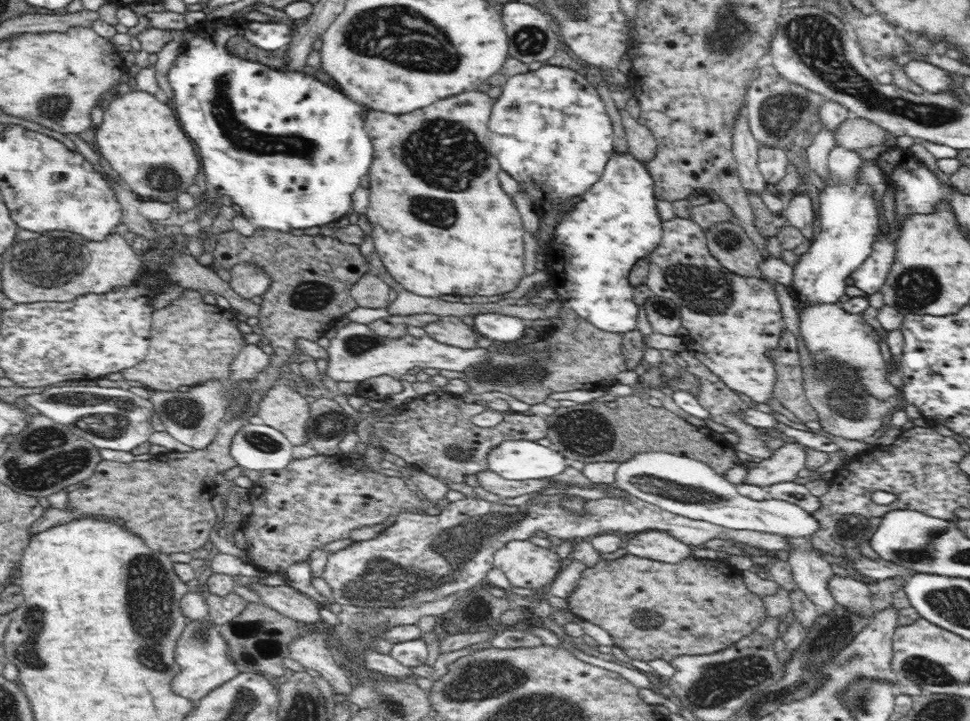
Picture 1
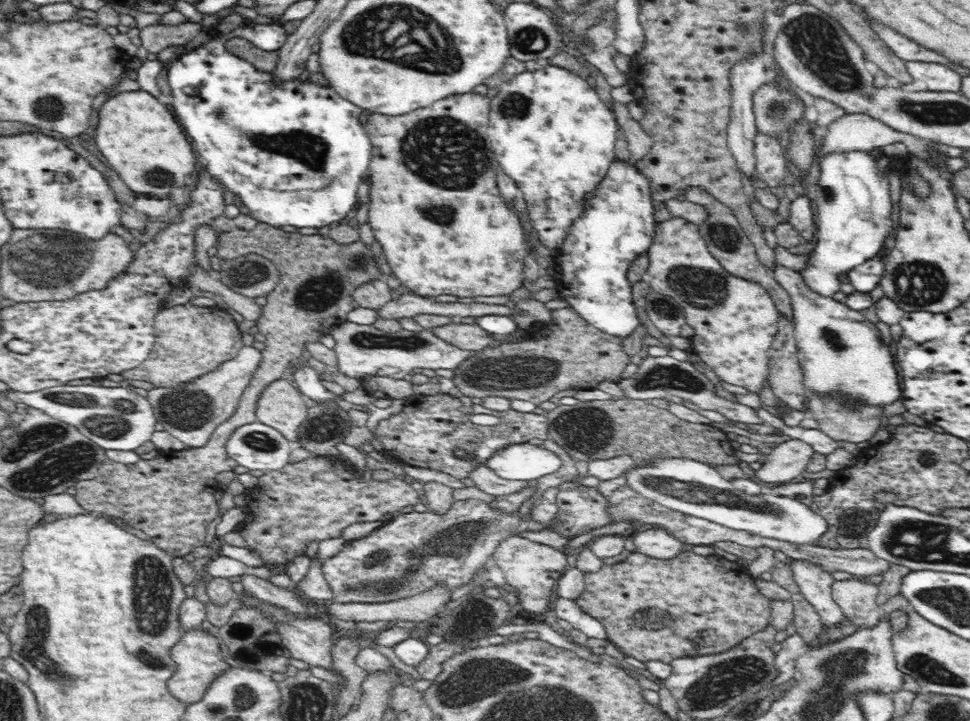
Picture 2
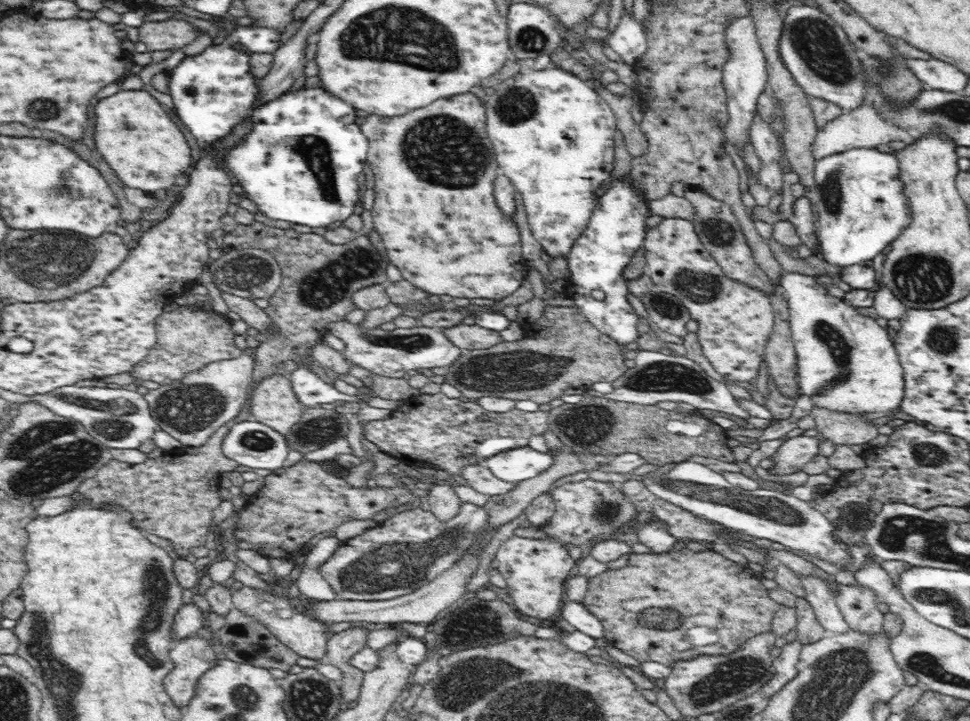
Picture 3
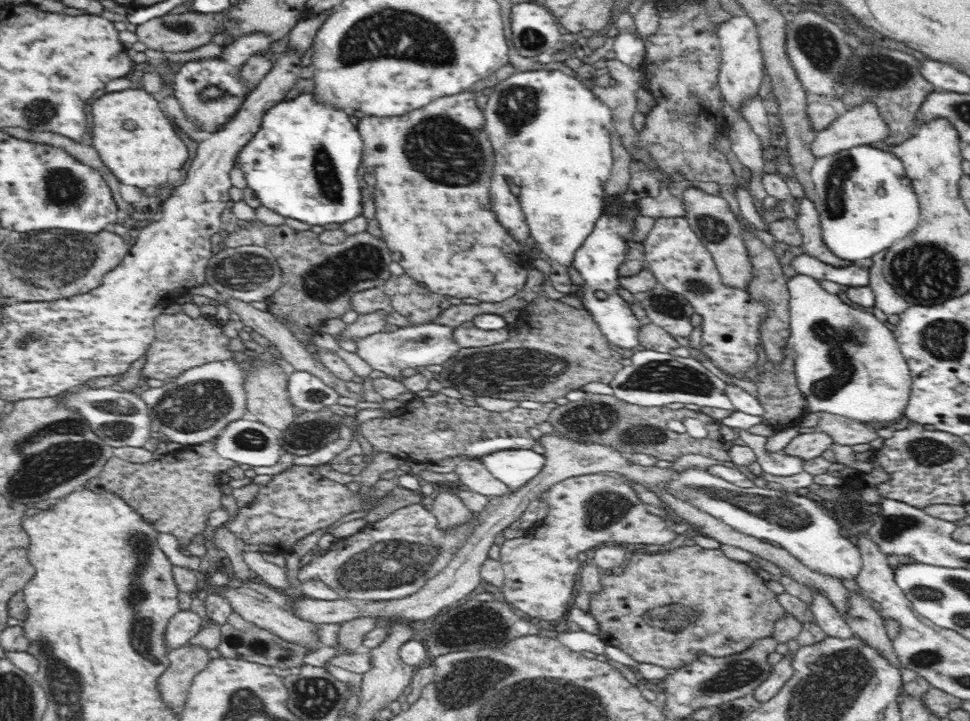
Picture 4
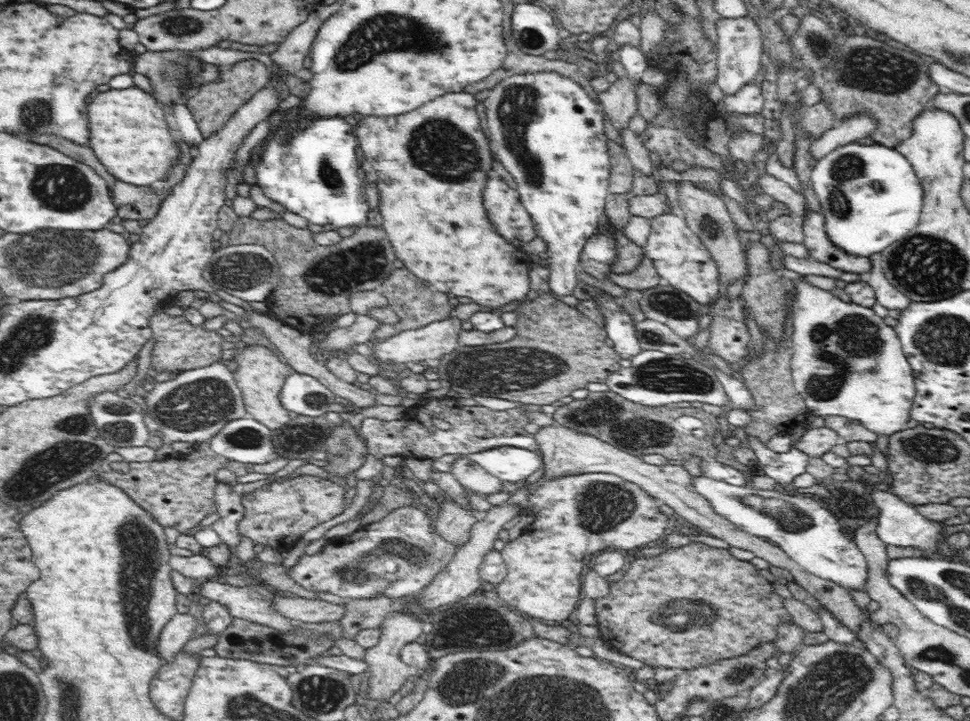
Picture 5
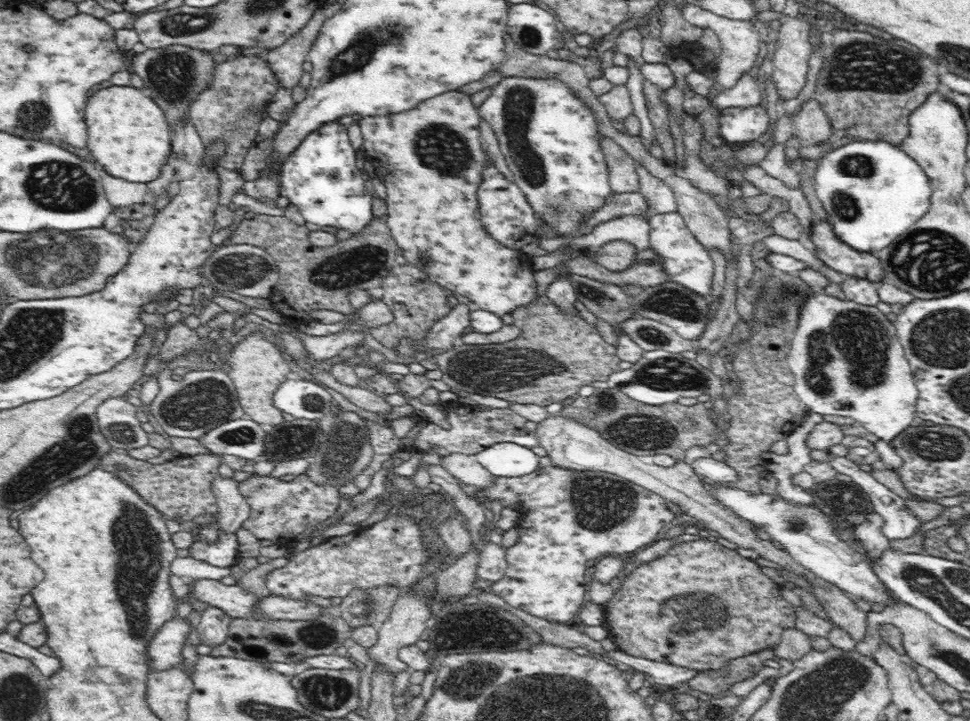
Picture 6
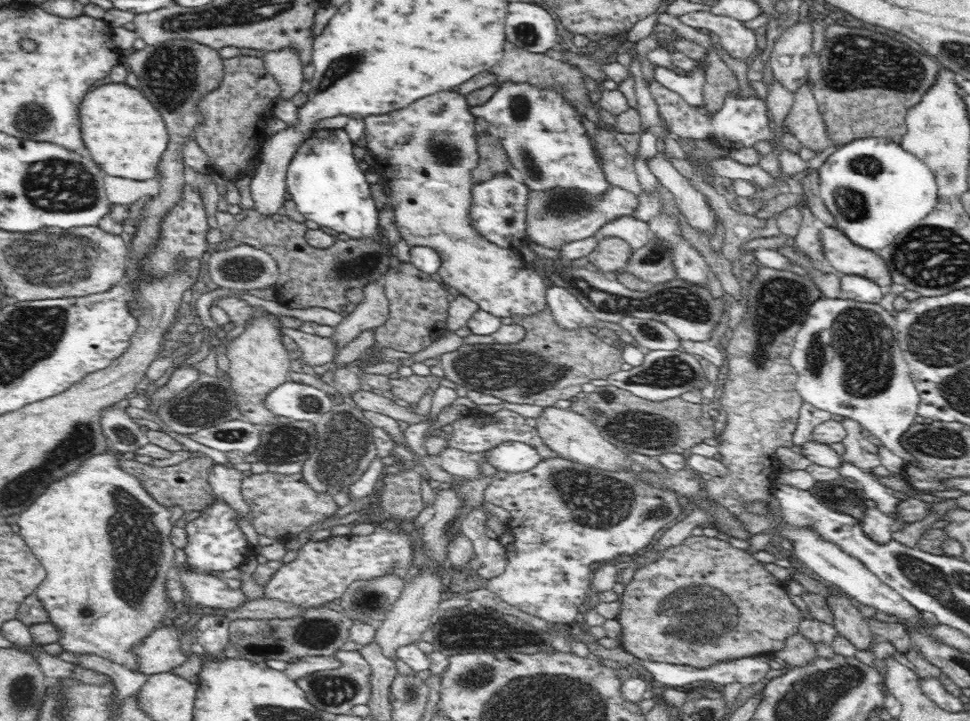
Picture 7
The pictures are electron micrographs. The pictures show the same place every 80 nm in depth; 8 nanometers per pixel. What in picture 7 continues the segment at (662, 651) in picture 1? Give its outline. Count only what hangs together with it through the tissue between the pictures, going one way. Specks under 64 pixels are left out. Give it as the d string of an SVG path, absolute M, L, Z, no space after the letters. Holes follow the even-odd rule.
M692 535L679 546L666 550L657 560L638 569L622 595L616 596L622 602L619 616L616 618L623 628L622 644L620 646L639 659L698 667L699 669L708 668L713 663L722 662L723 660L759 655L760 653L774 654L776 651L782 650L786 636L799 632L799 626L804 617L803 613L798 610L798 606L795 606L790 599L790 593L786 590L784 583L766 570L764 565L764 563L754 559L753 554L750 554L747 550L738 550L738 548L730 546L724 537L717 535L715 538L711 538L704 535Z

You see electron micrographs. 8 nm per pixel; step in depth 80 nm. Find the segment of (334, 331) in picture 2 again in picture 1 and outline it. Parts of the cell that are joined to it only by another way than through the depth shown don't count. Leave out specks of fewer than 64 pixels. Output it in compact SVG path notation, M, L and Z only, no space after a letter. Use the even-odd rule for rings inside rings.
M350 321L336 328L336 336L330 340L328 351L327 375L336 382L362 383L366 378L389 374L400 379L412 368L436 368L436 370L466 370L469 366L489 361L488 349L461 349L438 342L430 336L414 337L409 333L397 339L374 333L370 327L360 322Z

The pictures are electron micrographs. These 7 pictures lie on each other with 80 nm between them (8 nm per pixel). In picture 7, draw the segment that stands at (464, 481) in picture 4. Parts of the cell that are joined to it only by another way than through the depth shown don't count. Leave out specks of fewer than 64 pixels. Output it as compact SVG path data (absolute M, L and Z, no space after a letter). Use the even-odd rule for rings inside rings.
M447 447L438 456L439 466L446 473L454 475L458 479L474 480L478 478L479 453L469 453L463 450Z

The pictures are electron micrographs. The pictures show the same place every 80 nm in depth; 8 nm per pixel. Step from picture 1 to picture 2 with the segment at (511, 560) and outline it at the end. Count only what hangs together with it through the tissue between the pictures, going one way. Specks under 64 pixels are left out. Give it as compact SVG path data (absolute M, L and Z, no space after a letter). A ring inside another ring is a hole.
M510 536L502 541L492 556L492 562L502 571L508 588L520 599L518 610L539 619L553 609L553 601L558 597L555 594L558 578L573 564L572 558L560 550L519 536Z

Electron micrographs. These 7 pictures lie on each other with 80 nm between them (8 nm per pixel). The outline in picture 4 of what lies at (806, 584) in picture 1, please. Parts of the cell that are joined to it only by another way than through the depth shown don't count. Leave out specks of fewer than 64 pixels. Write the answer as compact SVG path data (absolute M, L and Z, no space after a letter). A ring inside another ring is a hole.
M814 591L812 594L811 612L815 622L827 636L850 638L854 635L846 620L836 611L836 607L819 592Z

